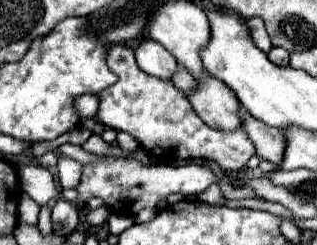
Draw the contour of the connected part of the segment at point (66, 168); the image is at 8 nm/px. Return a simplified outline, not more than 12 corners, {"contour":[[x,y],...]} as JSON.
{"contour":[[58,151],[58,175],[62,189],[76,189],[82,165]]}

